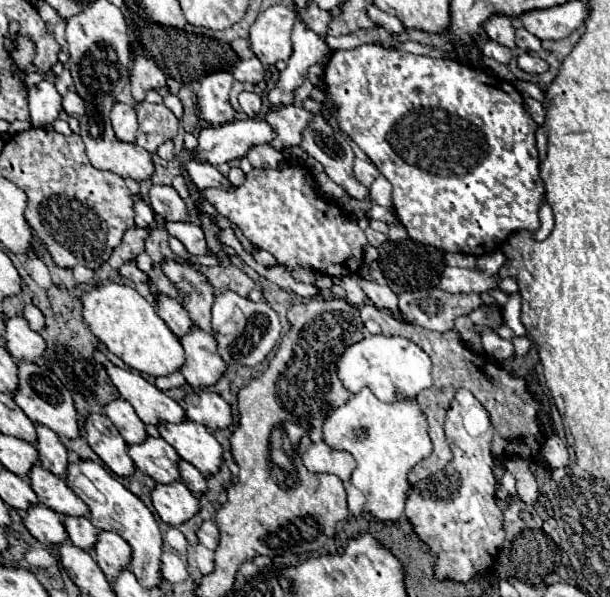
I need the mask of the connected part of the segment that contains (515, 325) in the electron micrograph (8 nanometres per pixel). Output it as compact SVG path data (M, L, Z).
M513 293L513 295L509 297L509 301L507 301L507 305L505 305L505 313L503 313L505 325L507 325L517 337L527 337L527 331L525 331L523 323L519 321L519 307L521 307L521 303L519 303L519 293Z

